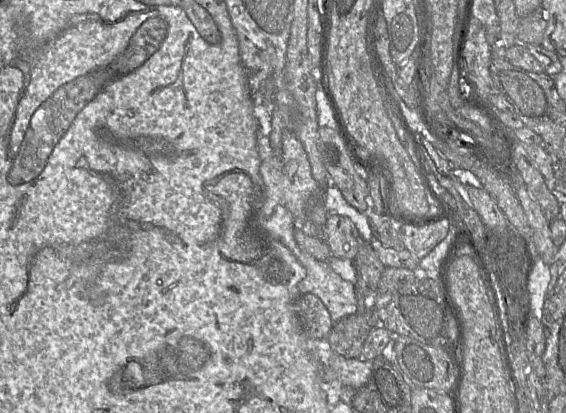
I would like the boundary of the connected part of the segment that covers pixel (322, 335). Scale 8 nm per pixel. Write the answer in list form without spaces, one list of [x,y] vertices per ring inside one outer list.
[[[314,294],[300,295],[295,300],[295,311],[304,334],[313,341],[324,342],[333,327],[329,311]]]

